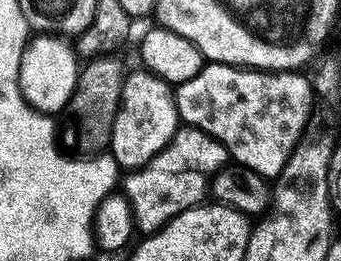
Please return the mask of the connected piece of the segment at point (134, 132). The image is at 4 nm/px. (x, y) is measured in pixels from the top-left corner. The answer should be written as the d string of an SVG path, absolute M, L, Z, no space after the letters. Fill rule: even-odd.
M147 69L129 70L124 77L120 111L114 117L114 133L110 153L122 169L145 167L176 136L181 126L176 112L174 91L163 79Z

